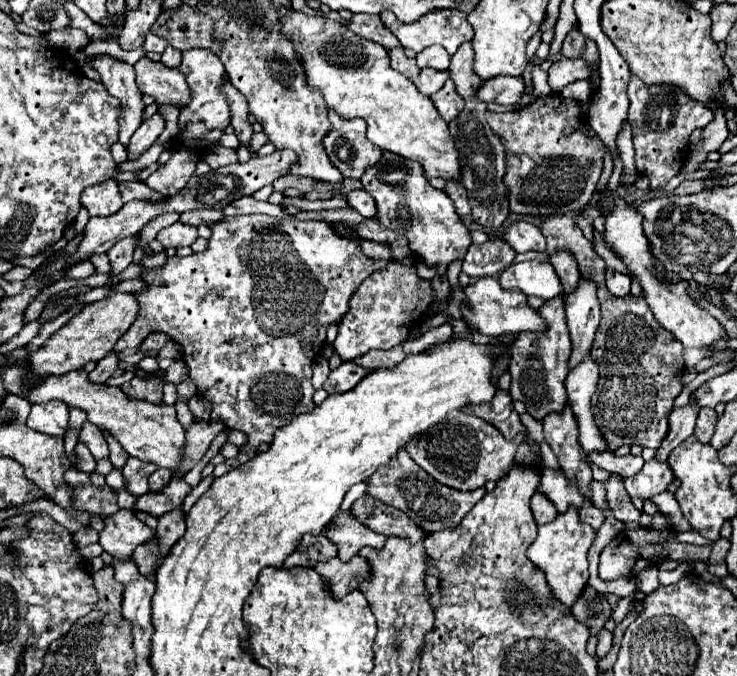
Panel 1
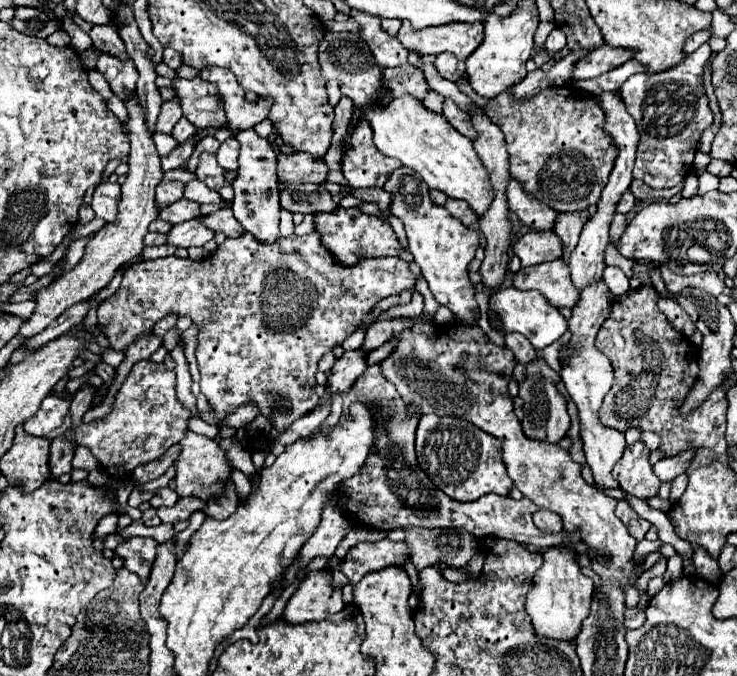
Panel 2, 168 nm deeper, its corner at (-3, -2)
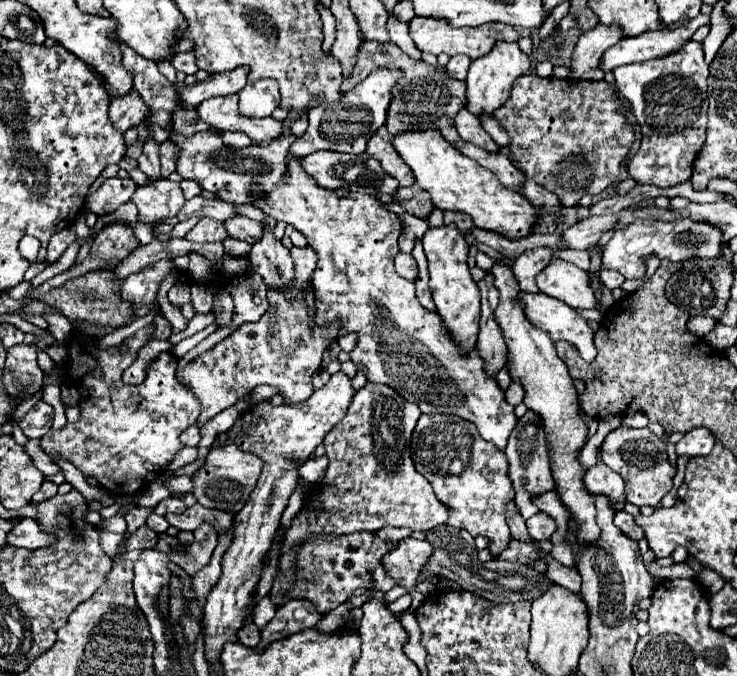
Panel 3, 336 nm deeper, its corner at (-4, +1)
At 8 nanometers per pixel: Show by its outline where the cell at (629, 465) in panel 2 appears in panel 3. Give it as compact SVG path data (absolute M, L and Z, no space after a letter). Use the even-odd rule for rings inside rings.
M619 426L617 430L609 432L605 442L601 444L601 454L607 466L621 474L625 480L625 496L627 502L635 506L659 506L661 498L673 488L675 468L667 460L667 448L661 438L657 438L649 428L625 428Z

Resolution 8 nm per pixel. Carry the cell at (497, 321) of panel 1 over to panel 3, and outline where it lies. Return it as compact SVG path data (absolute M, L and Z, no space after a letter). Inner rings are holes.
M519 292L517 302L523 306L525 316L535 328L545 330L553 342L567 340L577 346L579 354L585 362L595 360L595 346L593 346L593 330L587 326L587 320L581 318L573 308L565 302L547 296L543 292Z

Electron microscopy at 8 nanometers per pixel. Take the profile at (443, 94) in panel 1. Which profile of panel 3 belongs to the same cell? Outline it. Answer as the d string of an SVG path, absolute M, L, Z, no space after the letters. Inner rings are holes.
M467 108L459 110L457 116L455 116L455 128L459 132L459 136L465 140L465 142L471 142L487 152L497 152L499 146L493 142L493 138L483 130L479 118L475 114L471 114Z

